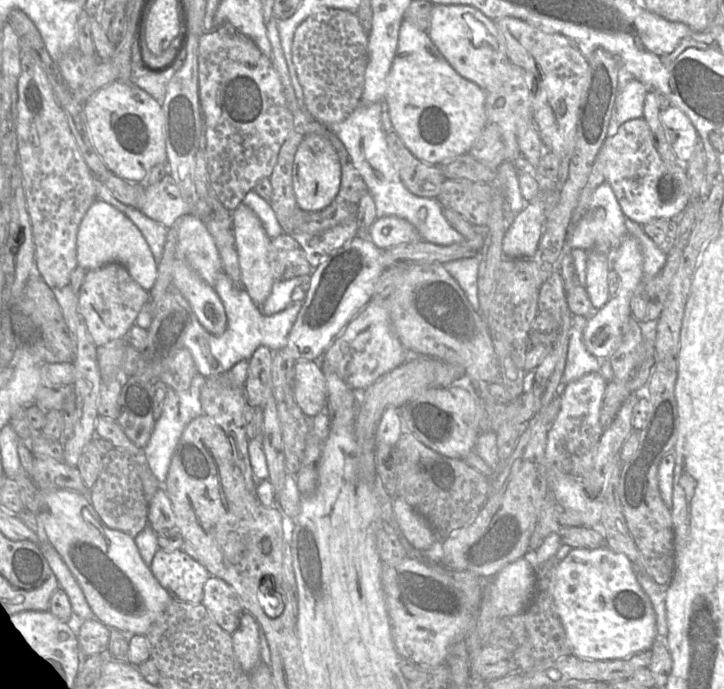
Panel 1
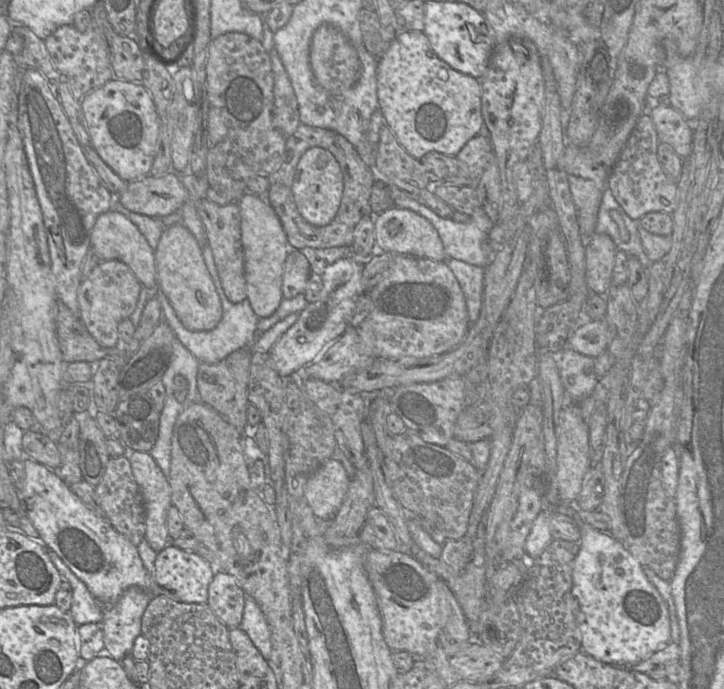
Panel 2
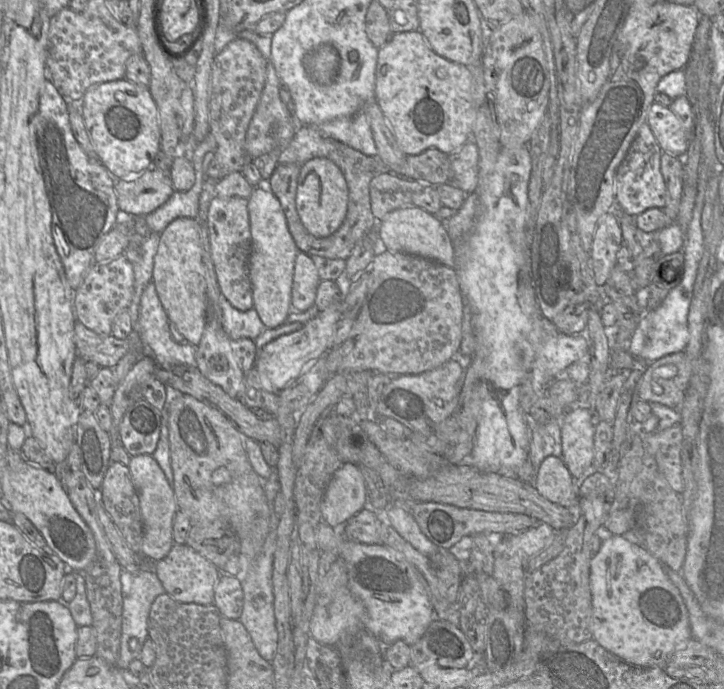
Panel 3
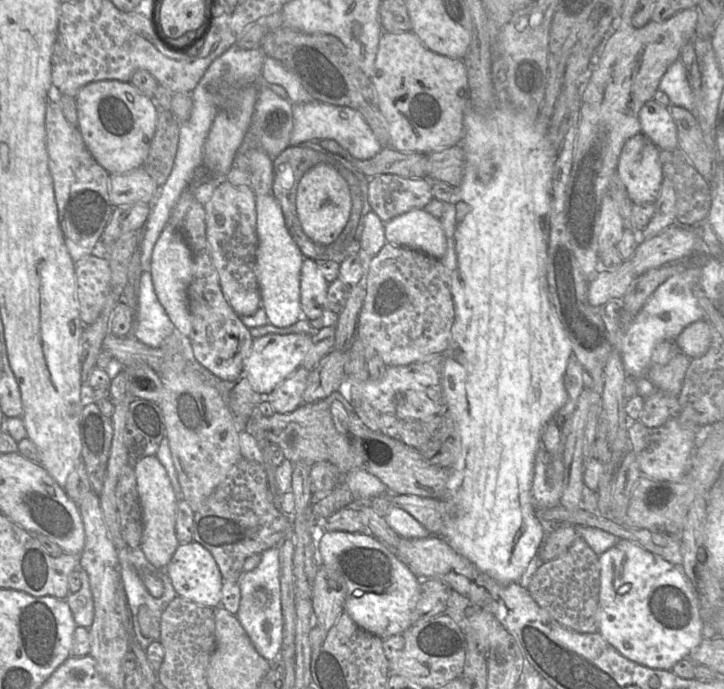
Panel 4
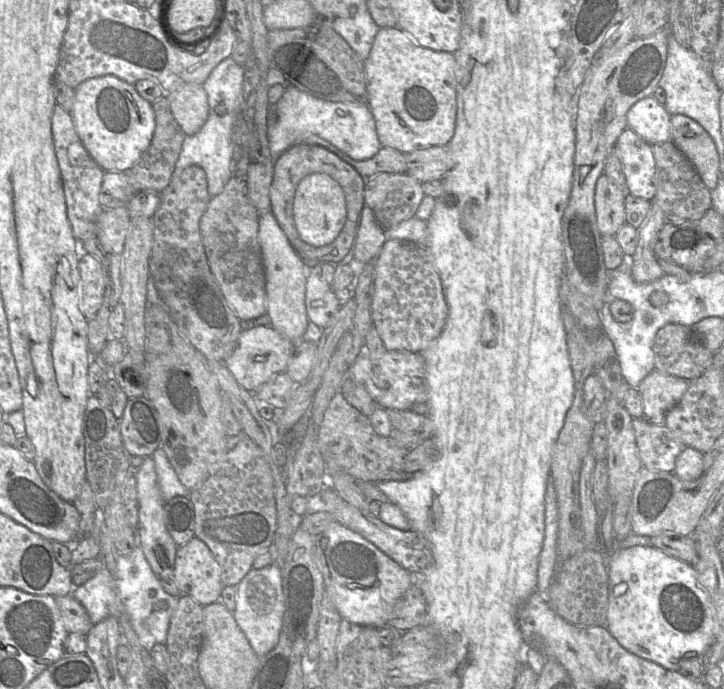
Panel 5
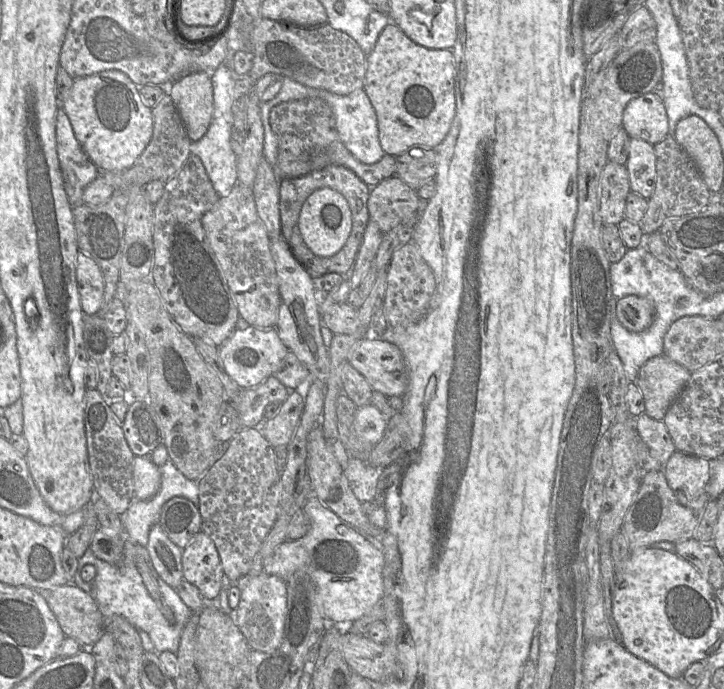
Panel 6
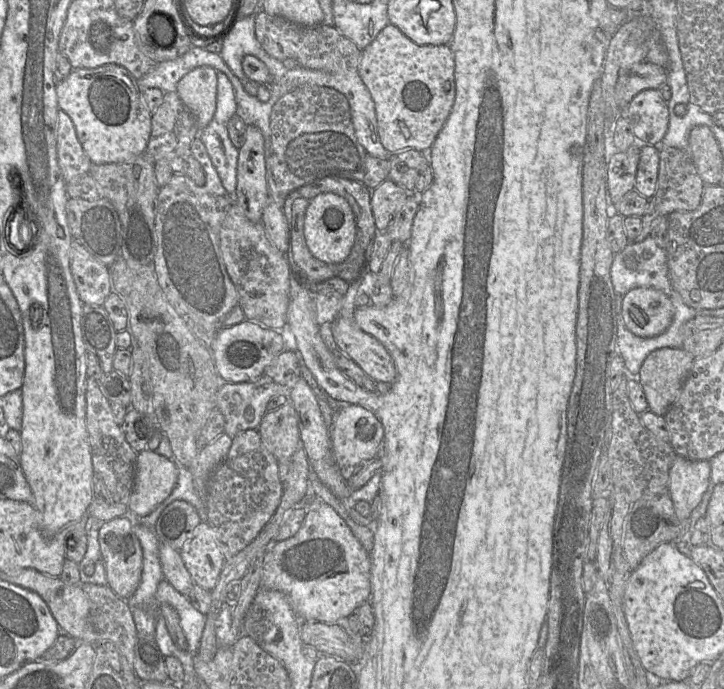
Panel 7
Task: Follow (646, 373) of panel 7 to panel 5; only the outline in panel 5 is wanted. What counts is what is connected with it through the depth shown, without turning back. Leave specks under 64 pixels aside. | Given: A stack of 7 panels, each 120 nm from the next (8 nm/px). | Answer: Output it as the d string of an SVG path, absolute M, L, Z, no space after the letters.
M651 371L637 387L643 404L643 417L655 425L665 425L668 411L678 403L688 388L689 381Z

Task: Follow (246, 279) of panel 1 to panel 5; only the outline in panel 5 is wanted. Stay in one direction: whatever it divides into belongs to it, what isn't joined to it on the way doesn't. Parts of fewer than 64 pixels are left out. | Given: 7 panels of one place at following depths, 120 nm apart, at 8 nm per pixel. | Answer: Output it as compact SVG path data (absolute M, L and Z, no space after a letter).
M271 211L261 213L259 217L258 240L265 269L267 313L272 327L293 343L301 342L309 323L305 292L308 271L312 268L306 267Z

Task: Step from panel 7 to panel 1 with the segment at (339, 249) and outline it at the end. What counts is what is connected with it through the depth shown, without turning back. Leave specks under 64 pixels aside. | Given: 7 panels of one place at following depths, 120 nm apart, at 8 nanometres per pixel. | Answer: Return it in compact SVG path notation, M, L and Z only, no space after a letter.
M318 134L304 137L295 153L292 180L296 202L302 210L319 211L333 201L340 187L341 165L333 145L327 138Z

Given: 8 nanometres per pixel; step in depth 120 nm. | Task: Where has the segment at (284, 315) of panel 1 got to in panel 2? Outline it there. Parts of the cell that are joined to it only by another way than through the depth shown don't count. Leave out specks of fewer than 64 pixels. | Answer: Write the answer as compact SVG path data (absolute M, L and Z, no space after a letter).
M208 242L203 246L203 256L207 269L212 277L215 288L222 303L223 314L218 325L212 330L191 331L183 326L177 317L168 298L159 290L157 298L160 301L165 321L174 331L180 342L199 360L199 362L217 363L237 349L251 345L252 352L268 352L282 337L282 335L298 320L299 313L292 313L274 324L270 329L258 336L257 323L258 316L253 311L248 298L239 303L231 302L225 295L220 277L218 275L214 256Z

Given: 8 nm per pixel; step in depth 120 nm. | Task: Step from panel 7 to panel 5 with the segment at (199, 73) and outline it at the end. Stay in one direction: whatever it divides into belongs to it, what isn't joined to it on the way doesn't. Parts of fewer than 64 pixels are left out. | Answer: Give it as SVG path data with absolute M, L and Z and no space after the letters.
M184 83L166 93L171 111L185 135L194 135L205 124L208 112L207 93L202 84Z

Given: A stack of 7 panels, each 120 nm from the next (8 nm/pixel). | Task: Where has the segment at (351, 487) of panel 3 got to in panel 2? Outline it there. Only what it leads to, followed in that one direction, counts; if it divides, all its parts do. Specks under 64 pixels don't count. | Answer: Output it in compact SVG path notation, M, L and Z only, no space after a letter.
M335 459L326 461L308 479L304 498L318 518L331 521L338 512L350 484L343 464Z

